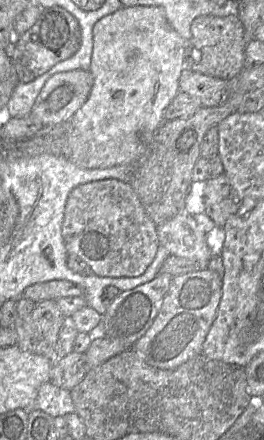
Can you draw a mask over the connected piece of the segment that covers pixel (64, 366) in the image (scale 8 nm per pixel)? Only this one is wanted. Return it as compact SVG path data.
M72 351L64 357L52 360L50 382L58 387L71 390L89 370L86 354Z

